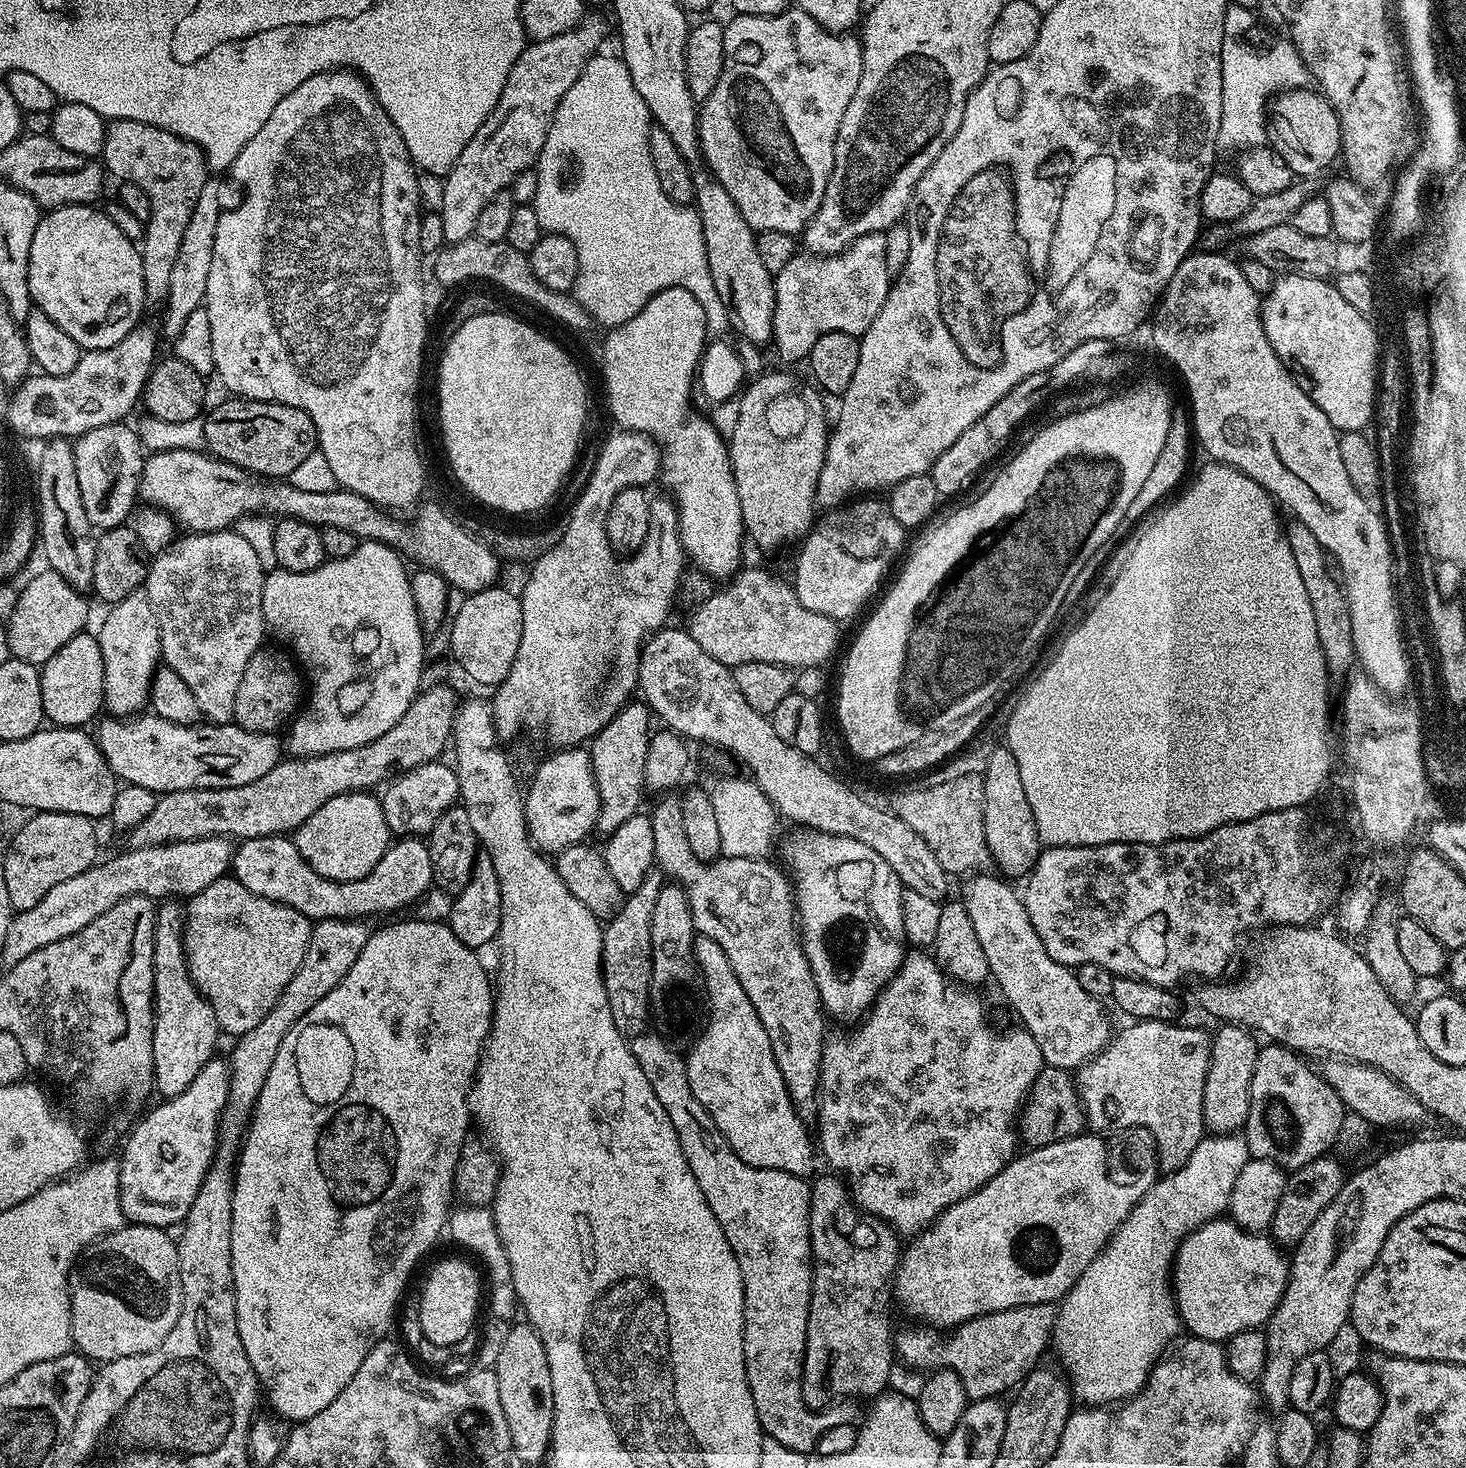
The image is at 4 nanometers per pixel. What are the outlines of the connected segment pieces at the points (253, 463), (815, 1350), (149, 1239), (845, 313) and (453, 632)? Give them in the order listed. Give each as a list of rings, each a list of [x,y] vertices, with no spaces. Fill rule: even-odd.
[[[228,398],[225,404],[220,404],[208,417],[203,417],[206,448],[215,459],[233,464],[253,476],[261,478],[288,478],[305,458],[317,451],[316,427],[302,410],[285,404],[273,404],[263,400],[245,400],[243,398]]]
[[[828,1174],[832,1176],[820,1176],[817,1175],[815,1179],[811,1181],[810,1187],[812,1189],[812,1197],[810,1198],[810,1244],[812,1246],[812,1297],[810,1298],[810,1314],[808,1315],[808,1325],[806,1326],[806,1350],[804,1351],[804,1369],[802,1370],[802,1398],[806,1402],[806,1406],[813,1410],[819,1410],[821,1408],[829,1407],[837,1402],[843,1401],[845,1398],[852,1398],[848,1396],[868,1396],[867,1398],[875,1398],[885,1391],[889,1387],[888,1379],[892,1376],[892,1360],[894,1361],[894,1328],[888,1325],[888,1300],[890,1304],[890,1296],[888,1296],[884,1291],[889,1291],[890,1281],[896,1275],[896,1266],[898,1263],[898,1248],[896,1252],[896,1240],[898,1241],[898,1233],[891,1224],[886,1224],[884,1221],[879,1220],[878,1217],[872,1216],[869,1212],[865,1212],[863,1208],[857,1208],[851,1195],[850,1189],[843,1179],[836,1174]]]
[[[129,1223],[127,1226],[119,1228],[117,1232],[111,1232],[108,1236],[101,1236],[100,1239],[88,1245],[80,1253],[78,1263],[74,1268],[74,1275],[70,1280],[70,1291],[72,1294],[72,1343],[75,1351],[79,1352],[81,1356],[88,1357],[89,1361],[92,1362],[107,1362],[133,1356],[134,1354],[146,1354],[150,1350],[162,1346],[166,1334],[170,1334],[170,1330],[174,1330],[174,1322],[178,1322],[178,1314],[182,1306],[182,1282],[178,1270],[176,1240],[173,1237],[168,1237],[168,1235],[169,1233],[163,1228]]]
[[[882,232],[866,234],[835,256],[798,254],[786,262],[781,272],[775,273],[774,279],[776,309],[772,319],[772,340],[782,359],[803,361],[822,334],[845,332],[859,338],[870,326],[870,322],[878,318],[878,310],[882,310],[882,302],[886,302],[890,287],[890,277],[886,274],[886,238]]]
[[[500,587],[483,588],[480,592],[465,595],[462,606],[450,620],[450,631],[448,632],[450,656],[460,663],[461,670],[476,684],[499,686],[506,678],[506,674],[510,674],[510,666],[514,666],[514,658],[518,654],[518,642],[522,642],[520,597],[515,591],[507,592],[506,589]]]

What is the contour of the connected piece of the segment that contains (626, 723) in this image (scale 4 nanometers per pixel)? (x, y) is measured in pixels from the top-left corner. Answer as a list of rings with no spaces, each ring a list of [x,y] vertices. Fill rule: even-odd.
[[[643,702],[632,703],[625,703],[590,741],[592,773],[596,779],[596,789],[600,799],[595,831],[601,832],[601,837],[604,838],[611,836],[614,830],[618,830],[618,826],[622,826],[626,818],[637,815],[641,811],[640,799],[646,796],[644,767],[648,757],[650,709]]]

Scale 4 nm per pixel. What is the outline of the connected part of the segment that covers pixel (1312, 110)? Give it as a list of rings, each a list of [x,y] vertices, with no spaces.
[[[1311,87],[1289,88],[1281,91],[1270,104],[1270,140],[1275,151],[1284,157],[1286,166],[1297,176],[1312,176],[1332,163],[1337,163],[1340,151],[1340,119],[1328,99]]]

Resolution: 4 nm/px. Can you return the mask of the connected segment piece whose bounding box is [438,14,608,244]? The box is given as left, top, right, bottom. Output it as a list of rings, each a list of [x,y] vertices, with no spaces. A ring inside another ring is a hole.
[[[588,14],[566,34],[558,34],[554,38],[538,40],[525,46],[518,62],[514,62],[510,70],[510,78],[506,78],[506,86],[502,86],[498,106],[494,106],[486,122],[478,126],[478,134],[474,134],[474,138],[466,142],[466,150],[458,154],[458,162],[454,162],[448,175],[443,177],[444,193],[438,214],[442,218],[442,230],[448,244],[457,244],[469,239],[476,231],[478,214],[482,214],[482,206],[486,206],[486,202],[490,202],[490,198],[494,198],[500,192],[511,189],[514,178],[518,178],[518,174],[529,171],[535,165],[546,142],[548,127],[552,124],[552,115],[556,112],[558,102],[562,102],[566,90],[574,86],[578,74],[582,74],[588,61],[601,51],[600,43],[603,42],[607,32],[608,28],[604,25],[602,17]]]

